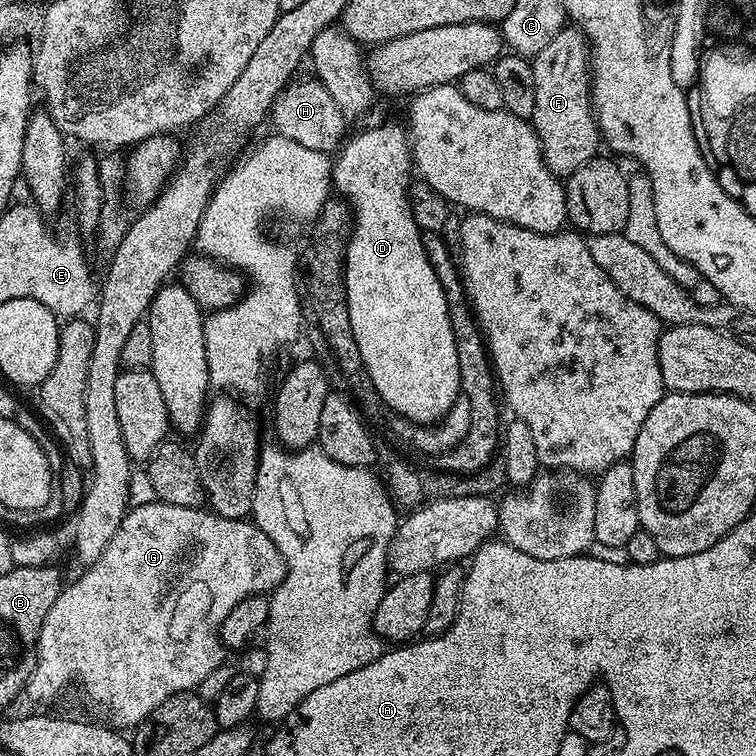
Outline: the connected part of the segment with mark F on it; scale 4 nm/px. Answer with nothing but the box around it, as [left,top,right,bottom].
[530,26,602,178]

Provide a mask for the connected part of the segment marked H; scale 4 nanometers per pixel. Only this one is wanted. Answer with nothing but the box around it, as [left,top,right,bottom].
[270,79,346,153]

